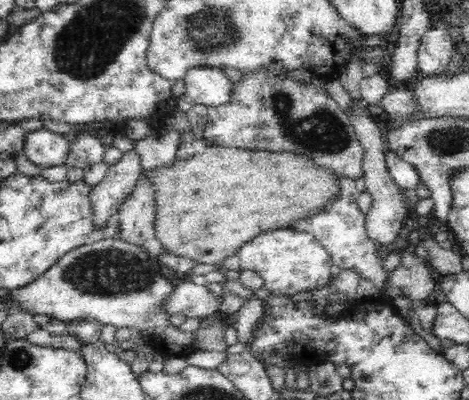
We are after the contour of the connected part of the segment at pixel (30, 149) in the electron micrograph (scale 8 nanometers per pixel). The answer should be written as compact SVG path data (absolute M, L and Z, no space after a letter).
M41 128L27 134L23 152L29 161L44 169L67 164L69 148L70 142L63 135Z

